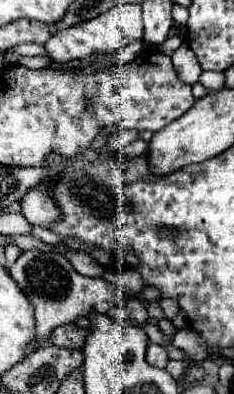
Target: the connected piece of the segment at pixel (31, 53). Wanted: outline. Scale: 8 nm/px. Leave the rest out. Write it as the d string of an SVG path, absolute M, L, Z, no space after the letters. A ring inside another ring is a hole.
M24 43L24 45L18 45L18 47L16 47L16 51L18 51L18 54L26 57L34 57L39 55L42 57L48 57L48 53L46 53L44 45L40 45L40 43Z

